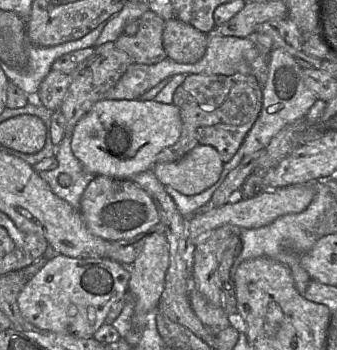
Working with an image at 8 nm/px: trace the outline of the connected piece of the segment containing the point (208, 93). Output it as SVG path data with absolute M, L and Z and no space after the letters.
M189 73L173 95L182 121L177 142L157 154L155 164L181 159L198 144L216 149L223 163L232 159L252 129L262 107L262 88L254 75L203 75Z

